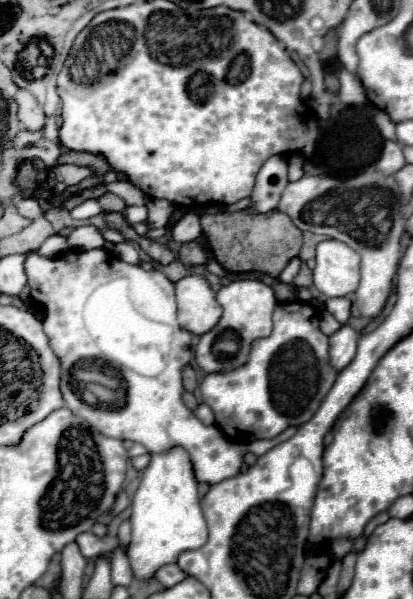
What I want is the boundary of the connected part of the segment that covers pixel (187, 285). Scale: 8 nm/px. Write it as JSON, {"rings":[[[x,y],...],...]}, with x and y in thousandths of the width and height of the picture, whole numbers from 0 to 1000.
{"rings":[[[453,461],[424,474],[433,544],[472,561],[487,561],[521,548],[535,531],[535,511],[521,501],[521,487],[487,461]]]}

